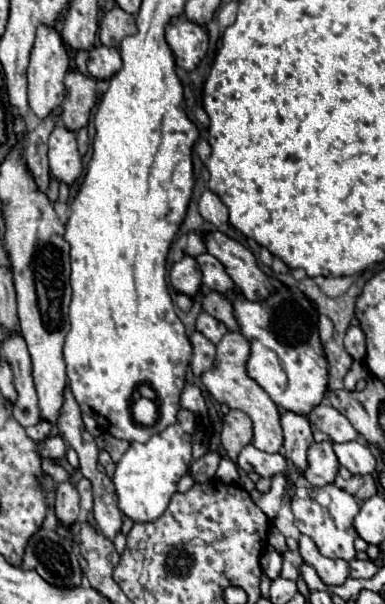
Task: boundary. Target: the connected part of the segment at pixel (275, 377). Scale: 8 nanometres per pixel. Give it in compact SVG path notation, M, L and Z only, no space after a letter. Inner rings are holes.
M282 287L274 289L262 301L248 301L244 295L234 293L232 307L240 333L246 335L250 343L248 375L280 409L308 415L310 409L324 399L328 387L328 363L322 355L316 305L312 299L296 287Z

